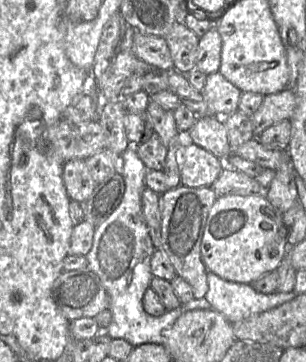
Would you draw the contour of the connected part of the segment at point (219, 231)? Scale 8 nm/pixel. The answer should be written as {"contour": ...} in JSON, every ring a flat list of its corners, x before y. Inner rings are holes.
{"contour":[[264,194,217,197,209,211,201,241,201,256,207,271,230,282,251,284,263,275,275,272,288,251,287,228,283,222,283,215]]}

